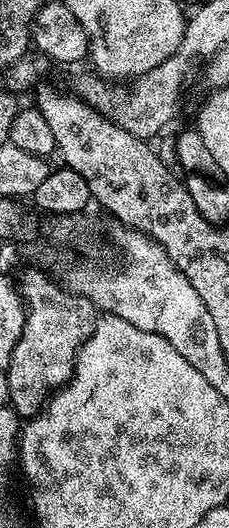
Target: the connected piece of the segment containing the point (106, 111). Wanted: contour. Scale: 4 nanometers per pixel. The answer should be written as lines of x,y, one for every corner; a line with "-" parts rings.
172,57
150,69
150,73
137,75
127,85
109,85
99,77
91,78
81,81
79,97
105,118
145,141
158,134
175,117
176,110
182,107
182,101
176,97
179,87
176,86
176,59

